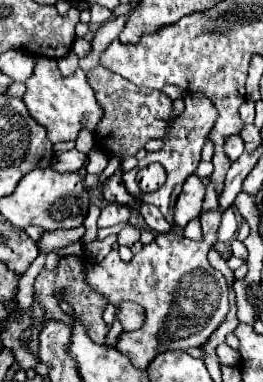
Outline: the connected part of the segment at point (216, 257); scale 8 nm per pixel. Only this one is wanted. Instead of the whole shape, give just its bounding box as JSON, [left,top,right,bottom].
[209,248,235,288]

